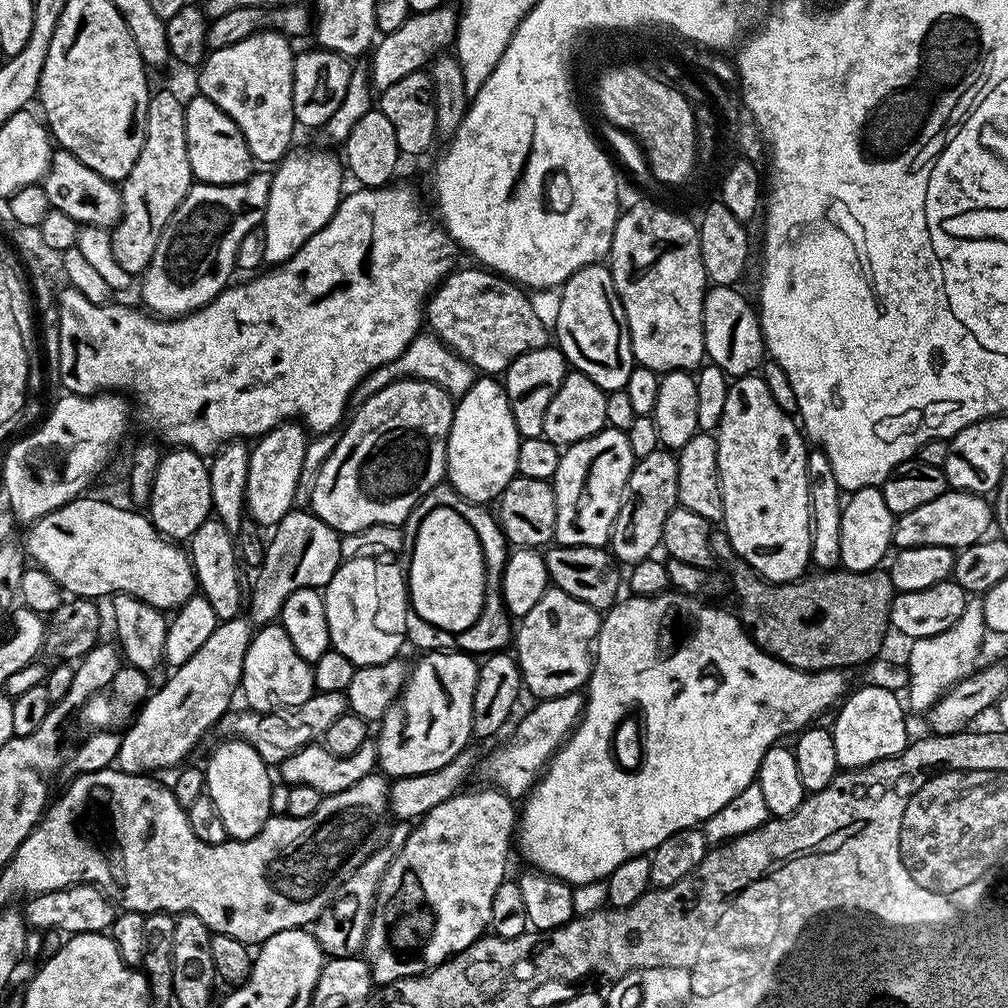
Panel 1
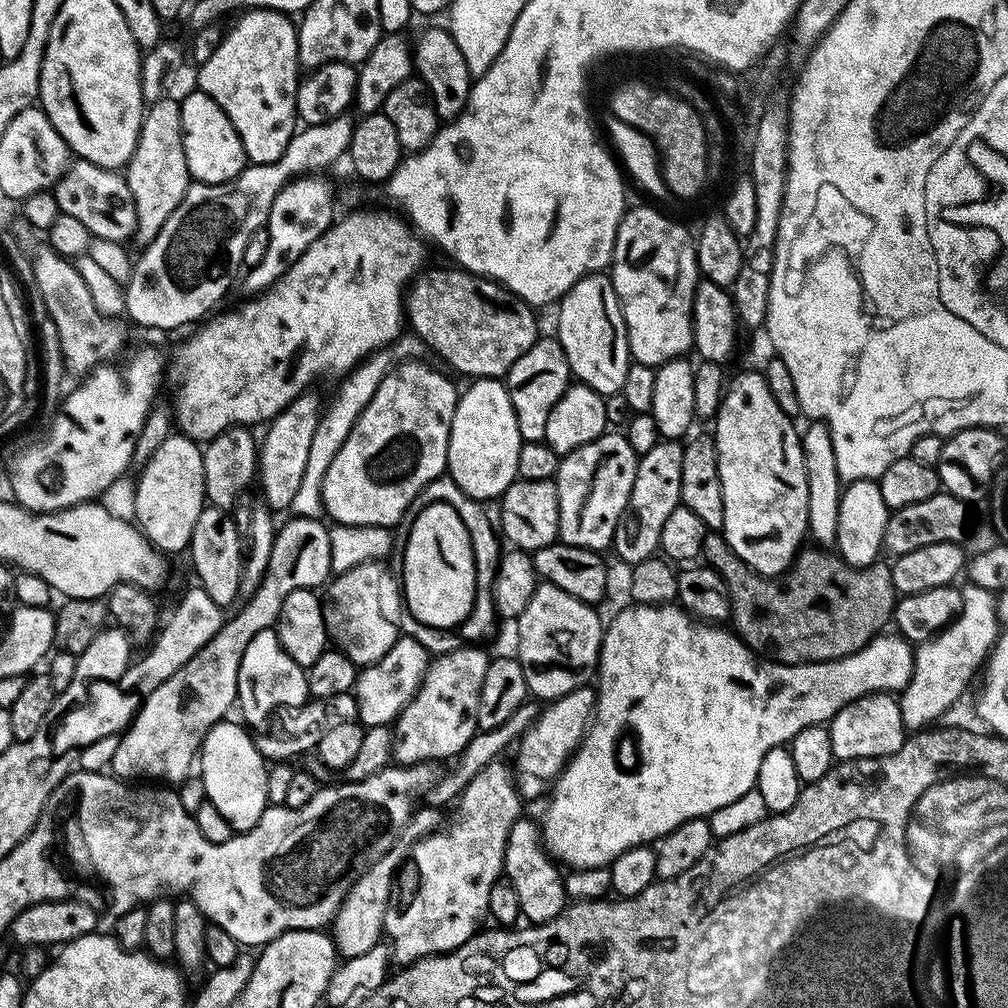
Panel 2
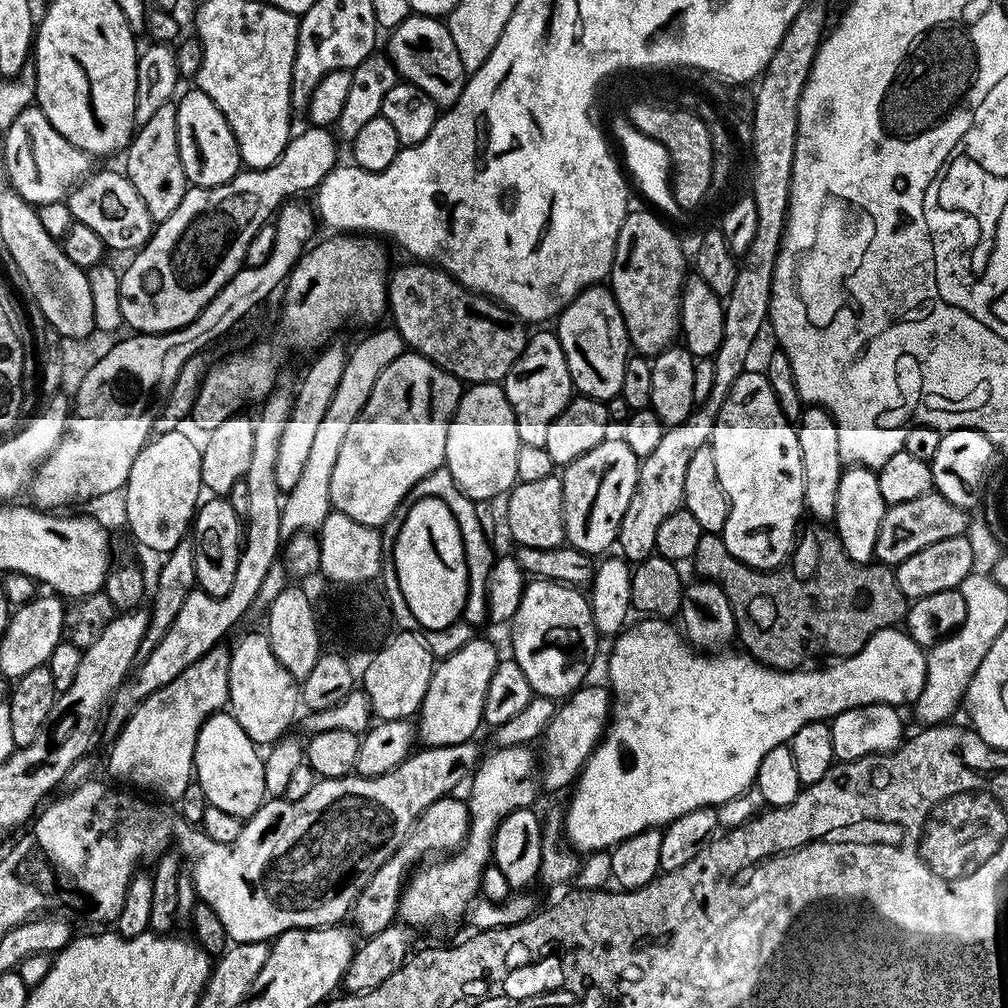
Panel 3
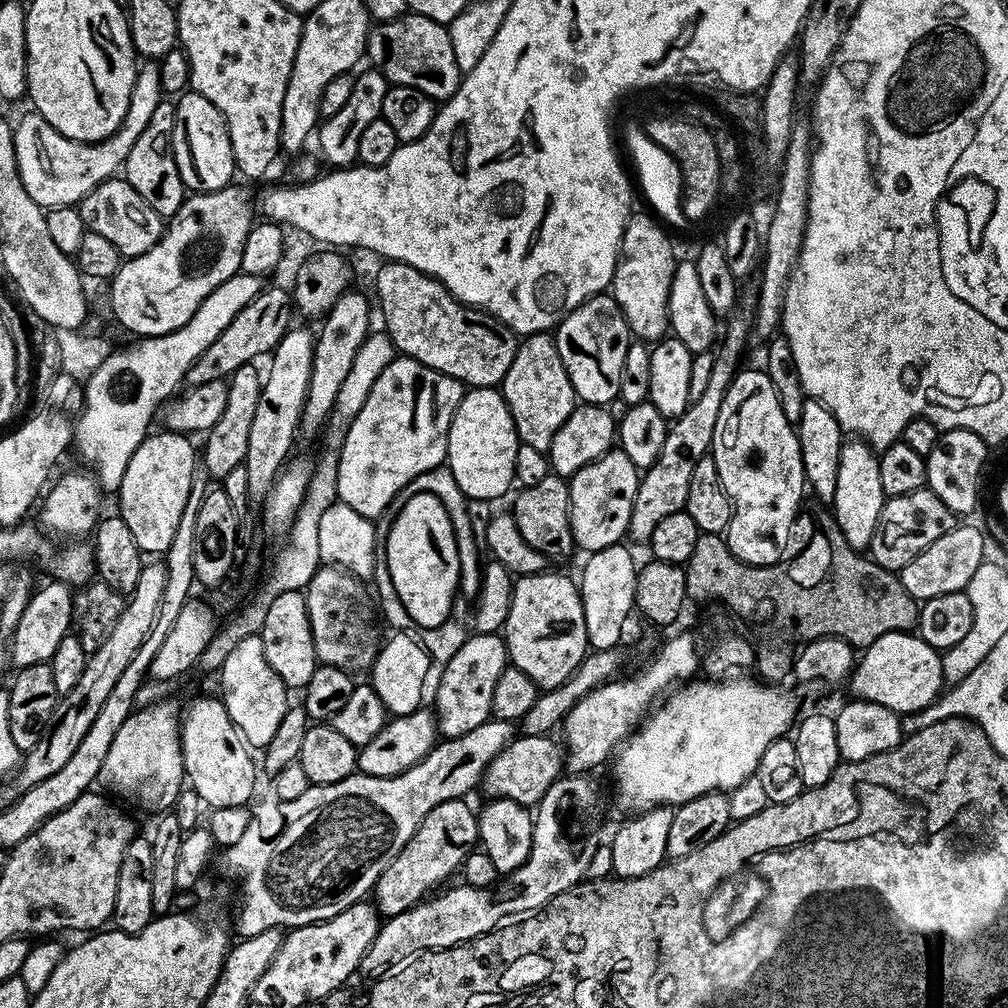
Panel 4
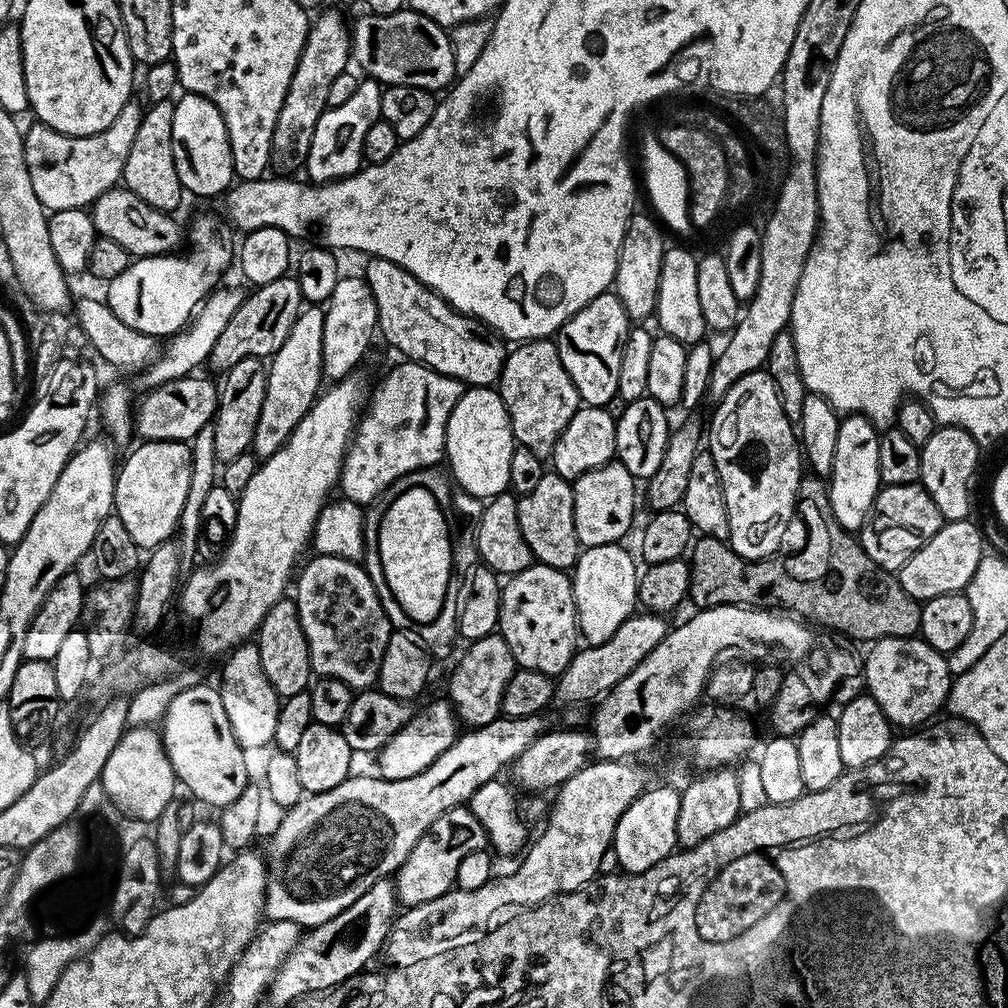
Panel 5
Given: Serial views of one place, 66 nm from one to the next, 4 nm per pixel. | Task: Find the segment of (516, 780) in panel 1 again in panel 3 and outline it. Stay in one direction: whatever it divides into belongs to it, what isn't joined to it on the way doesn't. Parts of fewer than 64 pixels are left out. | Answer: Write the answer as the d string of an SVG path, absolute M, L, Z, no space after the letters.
M593 682L585 683L583 686L576 689L571 696L567 697L557 707L554 718L550 718L550 724L546 726L542 737L542 745L544 744L544 756L538 760L538 780L548 792L560 792L564 787L575 785L576 777L579 776L584 768L584 763L588 761L597 744L600 743L609 723L610 723L610 692L603 683L592 684Z

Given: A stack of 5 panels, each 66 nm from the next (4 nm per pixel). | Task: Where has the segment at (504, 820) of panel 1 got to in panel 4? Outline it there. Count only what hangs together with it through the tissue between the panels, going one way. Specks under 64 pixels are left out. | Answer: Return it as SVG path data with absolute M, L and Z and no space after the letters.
M517 735L493 760L484 772L482 788L492 798L513 800L525 806L535 806L550 790L553 782L560 779L565 771L565 751L559 743L552 741L551 735L526 736Z

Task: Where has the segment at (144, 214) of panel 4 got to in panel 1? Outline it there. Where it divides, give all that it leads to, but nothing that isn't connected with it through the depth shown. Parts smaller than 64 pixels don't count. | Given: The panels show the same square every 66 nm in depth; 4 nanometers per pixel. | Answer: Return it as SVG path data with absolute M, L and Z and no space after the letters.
M63 150L53 151L52 161L49 162L48 172L42 183L49 205L76 221L77 225L92 225L111 230L120 220L121 189L113 181L102 178L102 174L90 170L74 154Z

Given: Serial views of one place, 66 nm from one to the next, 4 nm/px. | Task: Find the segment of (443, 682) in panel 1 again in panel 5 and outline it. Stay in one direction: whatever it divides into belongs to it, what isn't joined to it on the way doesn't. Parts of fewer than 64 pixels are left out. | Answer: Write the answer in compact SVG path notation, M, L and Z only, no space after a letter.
M493 634L473 640L467 645L460 665L452 672L448 680L447 699L450 701L461 725L468 728L481 728L486 722L494 722L501 715L500 695L504 692L506 682L517 670L516 659L510 654L510 646L499 634Z

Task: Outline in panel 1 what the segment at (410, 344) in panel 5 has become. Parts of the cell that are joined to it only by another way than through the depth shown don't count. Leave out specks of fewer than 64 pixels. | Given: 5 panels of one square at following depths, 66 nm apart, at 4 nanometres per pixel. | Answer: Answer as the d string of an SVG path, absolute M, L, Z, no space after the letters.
M483 266L460 268L448 273L435 292L426 301L426 324L431 335L436 336L450 350L458 353L466 363L480 374L503 374L522 354L530 350L549 347L550 328L536 313L532 300L521 285L508 280Z

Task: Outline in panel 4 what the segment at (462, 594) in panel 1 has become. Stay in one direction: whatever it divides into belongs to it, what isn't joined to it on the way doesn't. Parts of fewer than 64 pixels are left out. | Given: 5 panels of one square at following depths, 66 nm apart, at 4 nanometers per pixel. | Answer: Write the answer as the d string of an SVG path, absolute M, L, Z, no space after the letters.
M418 490L396 512L389 534L382 545L382 553L386 556L386 565L389 566L391 581L398 592L402 606L407 613L413 615L413 625L420 630L436 628L446 623L453 615L452 603L458 600L460 587L460 555L456 545L454 526L448 517L448 510L439 497L430 491Z

